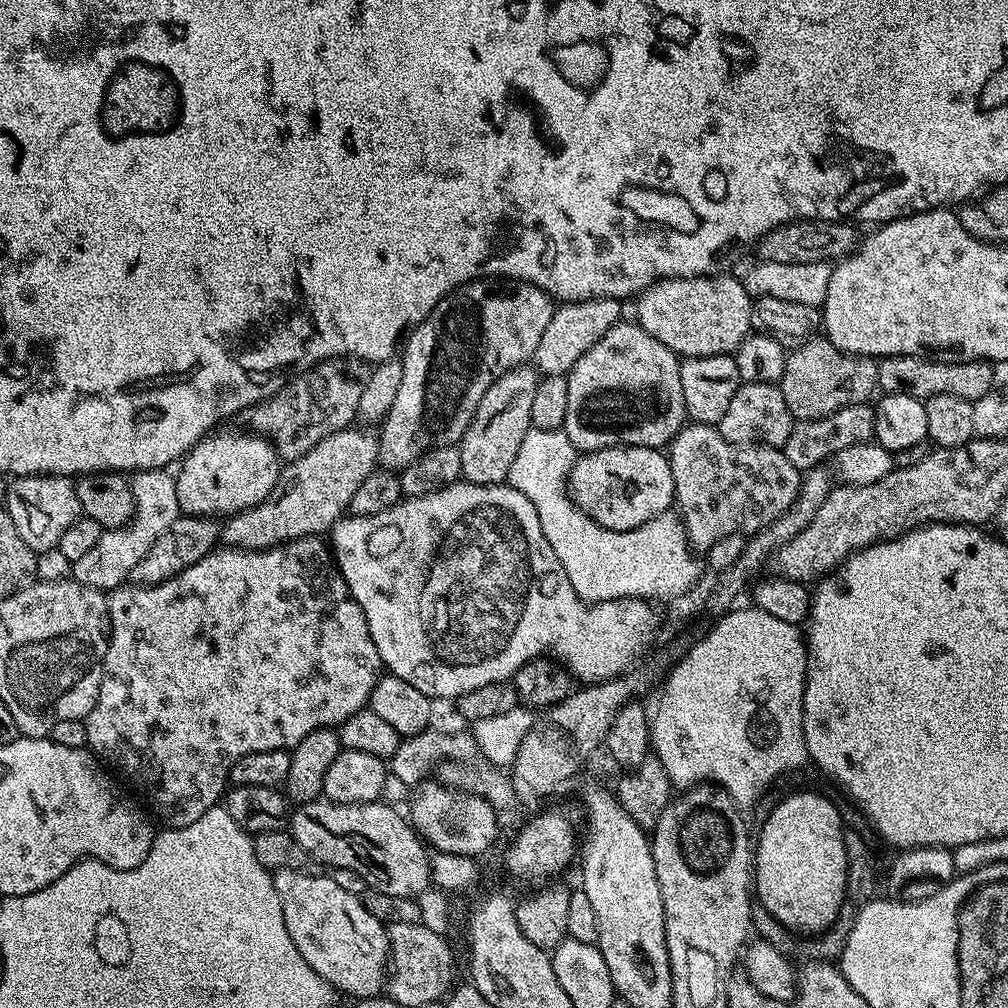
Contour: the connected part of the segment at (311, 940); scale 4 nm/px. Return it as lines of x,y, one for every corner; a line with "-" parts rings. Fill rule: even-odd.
282,870
273,875
274,890
278,890
282,902
282,914
286,930
302,958
333,989
349,992
352,998
379,996
386,988
386,973
390,967
390,949
388,947
388,929
384,921
370,914
367,903
360,896
342,890
331,875
312,876
311,871
295,872

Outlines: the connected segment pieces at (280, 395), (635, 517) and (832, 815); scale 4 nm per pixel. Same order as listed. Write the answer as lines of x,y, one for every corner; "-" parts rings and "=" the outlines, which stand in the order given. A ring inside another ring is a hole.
351,358
323,360
320,364
297,371
276,389
275,394
248,409
247,427
255,435
270,441
281,461
302,458
302,454
314,450
322,438
330,438
330,434
353,427
369,371
365,361
=
603,448
577,455
568,475
567,493
578,510
598,522
598,526
629,532
673,507
673,486
668,457
661,449
=
800,792
797,796
788,796
768,817
760,828
760,841
754,844
754,892
758,897
758,904
765,908
778,923
792,932
804,932
800,934
819,934
825,932
836,921
838,910
844,901
846,892
846,846
844,845
844,833
846,825
840,821
840,812
824,796
816,792

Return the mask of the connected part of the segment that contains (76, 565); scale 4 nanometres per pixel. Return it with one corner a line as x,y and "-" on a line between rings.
151,468
135,473
130,480
136,512
132,522
122,528
110,528
104,531
102,538
83,557
72,561
71,579
82,582
82,586
94,586
101,590
115,590
131,577
134,566
146,558
150,546
181,515
178,506
176,477
163,468

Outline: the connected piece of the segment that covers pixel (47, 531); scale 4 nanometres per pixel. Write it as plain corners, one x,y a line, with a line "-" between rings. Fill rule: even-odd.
67,476
15,477
8,486
6,511
10,514
10,518
14,518
14,526
18,526
18,534
22,534
22,542
26,542
26,546
33,548
37,554
57,547
62,534
66,534
66,530
70,530
72,523
79,520
82,515
75,483

